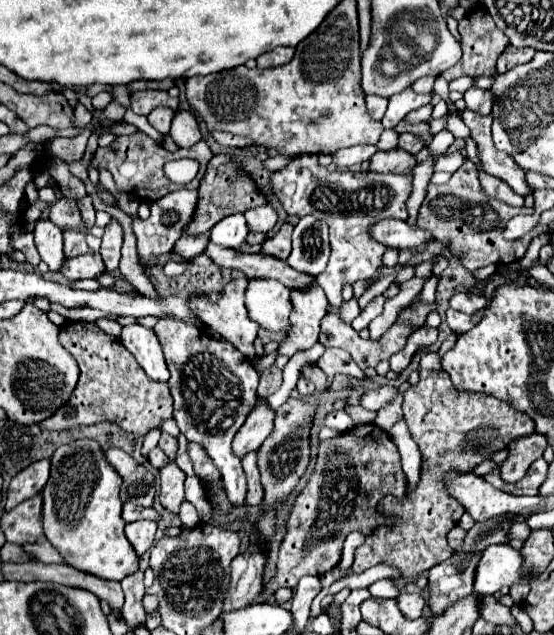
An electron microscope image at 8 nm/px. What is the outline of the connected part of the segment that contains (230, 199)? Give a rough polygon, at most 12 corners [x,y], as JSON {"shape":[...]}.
{"shape":[[215,155],[185,237],[267,203],[255,183]]}

